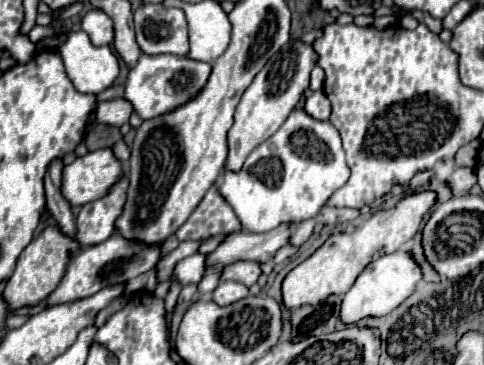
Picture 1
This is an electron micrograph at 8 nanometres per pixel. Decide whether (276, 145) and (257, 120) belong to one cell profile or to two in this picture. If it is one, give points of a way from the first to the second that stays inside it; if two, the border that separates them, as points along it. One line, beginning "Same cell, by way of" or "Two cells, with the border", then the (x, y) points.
Two cells, with the border (224, 171), (240, 172), (251, 152), (254, 152), (259, 144), (270, 138), (283, 125), (289, 114), (297, 108)

